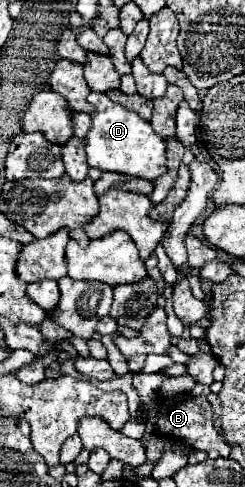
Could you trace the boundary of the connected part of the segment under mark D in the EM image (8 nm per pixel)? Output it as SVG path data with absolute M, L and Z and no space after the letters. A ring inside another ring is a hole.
M89 93L87 101L95 107L91 113L93 125L85 135L85 155L89 167L147 181L155 181L165 173L165 139L153 131L149 121L141 121L141 117L133 115L133 111L117 107L117 103L111 103L105 93Z

